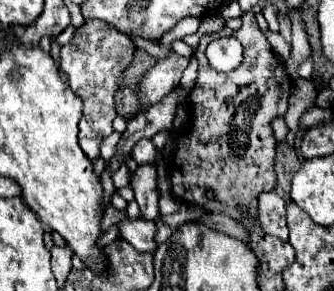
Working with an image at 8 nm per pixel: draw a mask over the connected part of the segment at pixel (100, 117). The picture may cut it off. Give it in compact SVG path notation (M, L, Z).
M90 19L82 27L78 27L74 31L74 37L60 51L60 69L68 75L68 85L84 101L78 143L88 159L96 159L100 155L102 139L114 131L112 129L112 121L116 117L114 93L118 89L122 69L126 69L132 63L134 51L136 47L130 41L130 37L98 19Z

